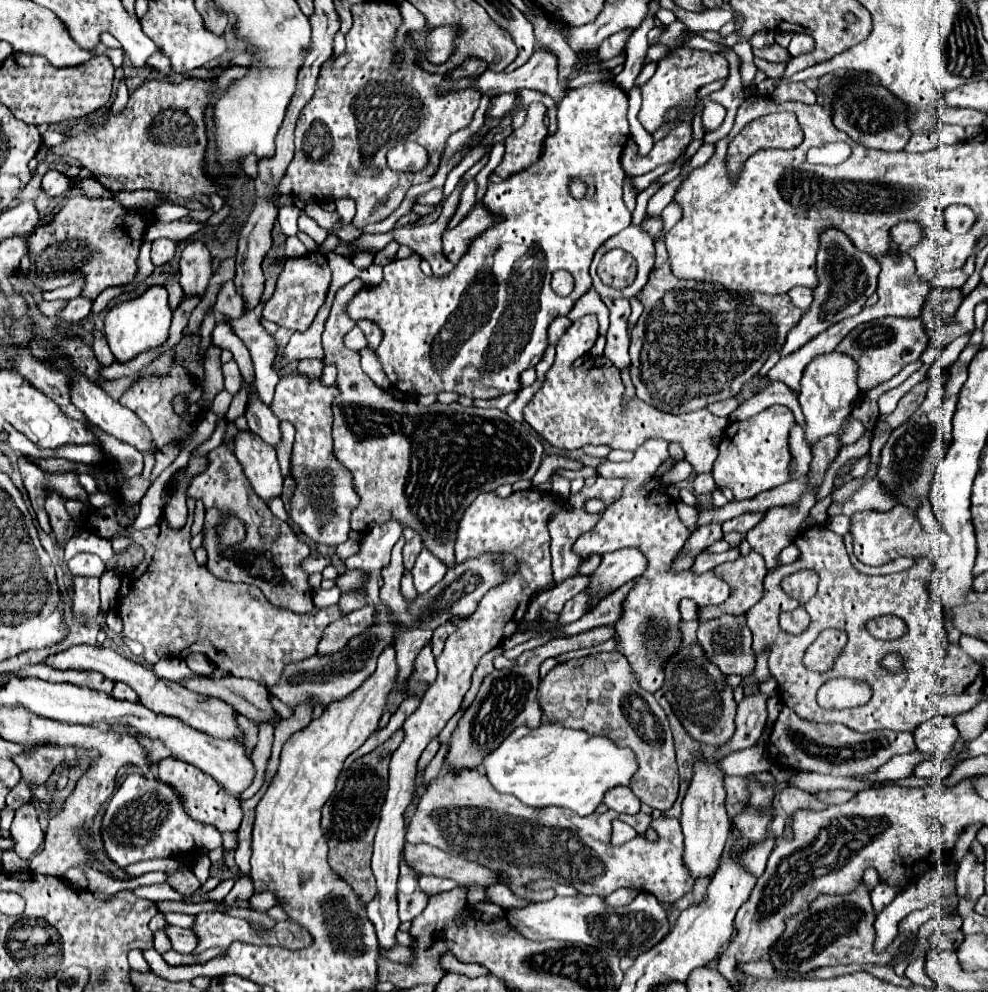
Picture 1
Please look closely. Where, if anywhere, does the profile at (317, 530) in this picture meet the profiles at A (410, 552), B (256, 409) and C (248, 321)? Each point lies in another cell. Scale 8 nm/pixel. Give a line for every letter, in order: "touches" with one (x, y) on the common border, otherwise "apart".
A: apart
B: touches (274, 414)
C: touches (274, 386)

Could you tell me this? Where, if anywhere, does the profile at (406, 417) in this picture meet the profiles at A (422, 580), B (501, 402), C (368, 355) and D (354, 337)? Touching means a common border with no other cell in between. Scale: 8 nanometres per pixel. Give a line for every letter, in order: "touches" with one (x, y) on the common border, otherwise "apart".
A: touches (436, 557)
B: touches (489, 407)
C: touches (369, 376)
D: touches (345, 343)

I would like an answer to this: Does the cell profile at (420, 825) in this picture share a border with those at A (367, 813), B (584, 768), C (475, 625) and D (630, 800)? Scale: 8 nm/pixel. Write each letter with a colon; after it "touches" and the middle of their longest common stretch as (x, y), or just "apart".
A: apart
B: touches (528, 804)
C: touches (404, 830)
D: touches (622, 812)

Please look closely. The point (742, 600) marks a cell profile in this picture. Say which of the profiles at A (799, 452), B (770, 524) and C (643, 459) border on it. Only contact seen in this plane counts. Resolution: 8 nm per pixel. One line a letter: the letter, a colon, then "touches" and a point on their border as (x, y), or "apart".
A: apart
B: touches (763, 556)
C: touches (724, 583)

